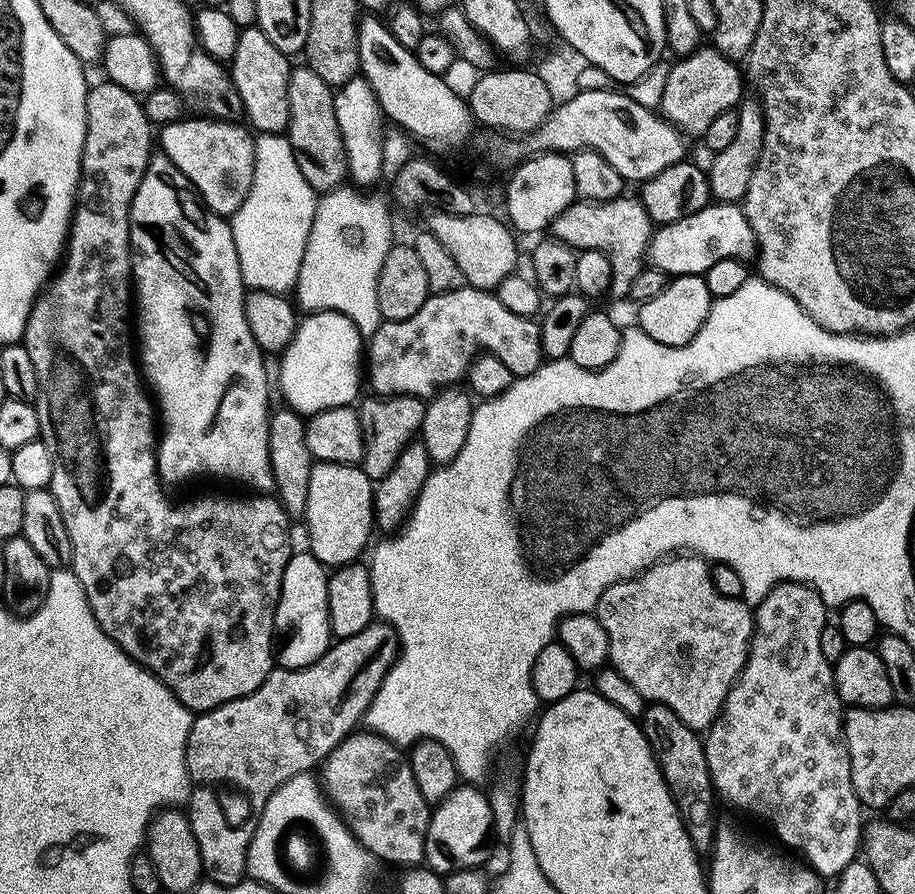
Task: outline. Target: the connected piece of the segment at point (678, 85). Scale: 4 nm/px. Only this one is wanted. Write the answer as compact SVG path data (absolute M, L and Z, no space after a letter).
M701 46L675 63L660 92L659 115L689 137L703 137L706 126L710 126L718 114L733 111L745 95L741 69L739 72L737 63L723 56L714 46Z

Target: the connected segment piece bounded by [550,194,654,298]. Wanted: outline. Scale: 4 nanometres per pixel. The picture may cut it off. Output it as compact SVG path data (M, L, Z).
M621 194L617 200L574 203L562 210L558 218L554 218L550 229L555 239L573 250L601 252L612 267L611 291L616 291L621 298L627 297L634 278L638 278L653 231L652 220L640 205L639 199L632 197L631 200L628 194Z

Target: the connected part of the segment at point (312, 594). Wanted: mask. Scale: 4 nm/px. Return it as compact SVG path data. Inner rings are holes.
M297 552L288 559L282 574L280 596L276 600L275 635L278 637L278 664L281 668L305 668L327 652L334 637L328 613L328 578L325 565L321 564L311 552Z

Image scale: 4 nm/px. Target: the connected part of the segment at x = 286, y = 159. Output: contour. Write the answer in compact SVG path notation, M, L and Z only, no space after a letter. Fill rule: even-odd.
M260 134L255 137L254 143L256 161L252 189L250 194L246 194L246 200L242 202L240 209L230 217L234 246L238 250L240 273L244 275L244 283L249 289L261 288L267 292L284 294L296 287L298 270L302 266L302 254L306 250L310 226L314 222L318 196L308 185L306 178L302 178L296 161L296 151L292 149L292 142L287 135Z

